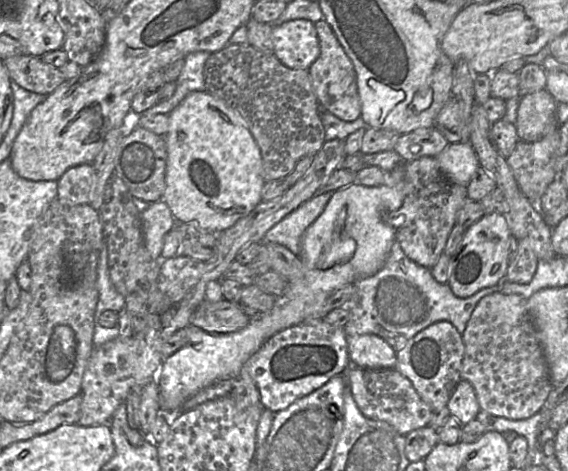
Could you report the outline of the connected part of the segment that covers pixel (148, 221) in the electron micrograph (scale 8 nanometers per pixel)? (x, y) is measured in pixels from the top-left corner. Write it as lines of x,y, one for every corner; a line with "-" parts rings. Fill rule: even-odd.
164,201
151,203
142,213
141,222
145,247
155,260
161,260
164,236
177,221

